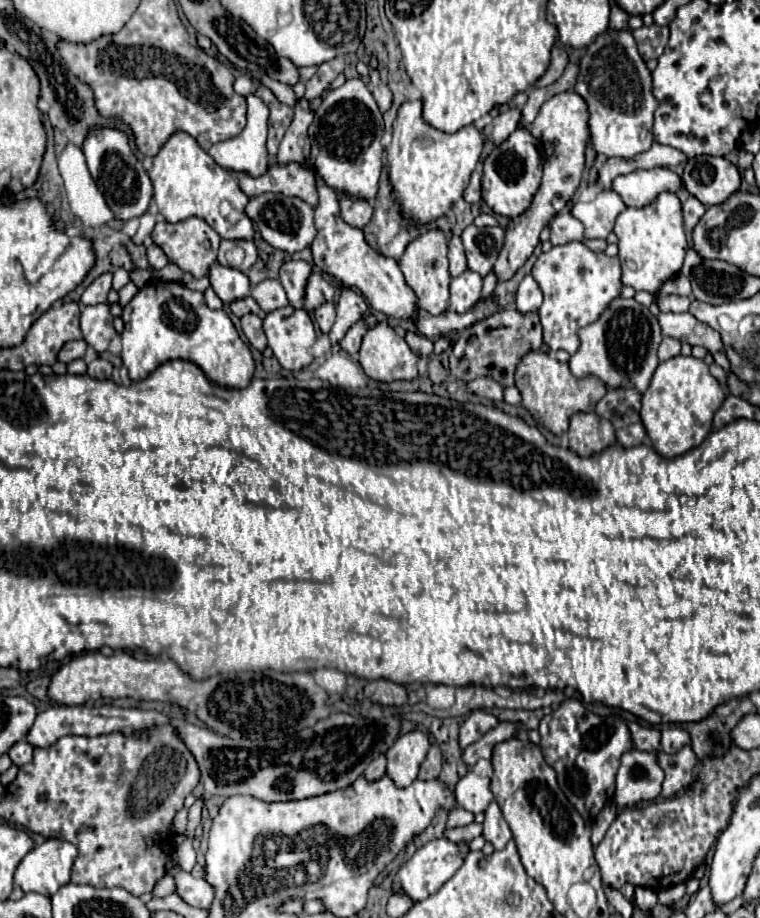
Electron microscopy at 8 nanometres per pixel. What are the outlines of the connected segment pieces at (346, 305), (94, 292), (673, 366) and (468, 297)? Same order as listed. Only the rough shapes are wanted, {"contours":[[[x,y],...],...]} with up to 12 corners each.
{"contours":[[[342,288],[332,342],[340,342],[368,310],[362,294]],[[112,274],[96,278],[82,294],[84,306],[106,304]],[[704,360],[660,362],[640,418],[656,452],[702,444],[726,392]],[[472,270],[450,282],[450,312],[464,314],[482,292]]]}

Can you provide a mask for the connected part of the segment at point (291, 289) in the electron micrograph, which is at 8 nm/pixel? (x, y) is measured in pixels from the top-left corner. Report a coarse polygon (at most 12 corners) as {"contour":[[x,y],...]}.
{"contour":[[288,260],[280,268],[280,282],[294,308],[302,308],[312,266]]}

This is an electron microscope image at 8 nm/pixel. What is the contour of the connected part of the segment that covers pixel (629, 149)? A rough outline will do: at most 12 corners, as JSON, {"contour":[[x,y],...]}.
{"contour":[[630,30],[580,58],[598,154],[634,158],[658,102]]}

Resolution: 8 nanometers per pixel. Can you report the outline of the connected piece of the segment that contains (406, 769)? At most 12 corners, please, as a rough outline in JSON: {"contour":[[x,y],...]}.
{"contour":[[402,734],[386,752],[386,774],[396,788],[410,786],[430,740]]}

